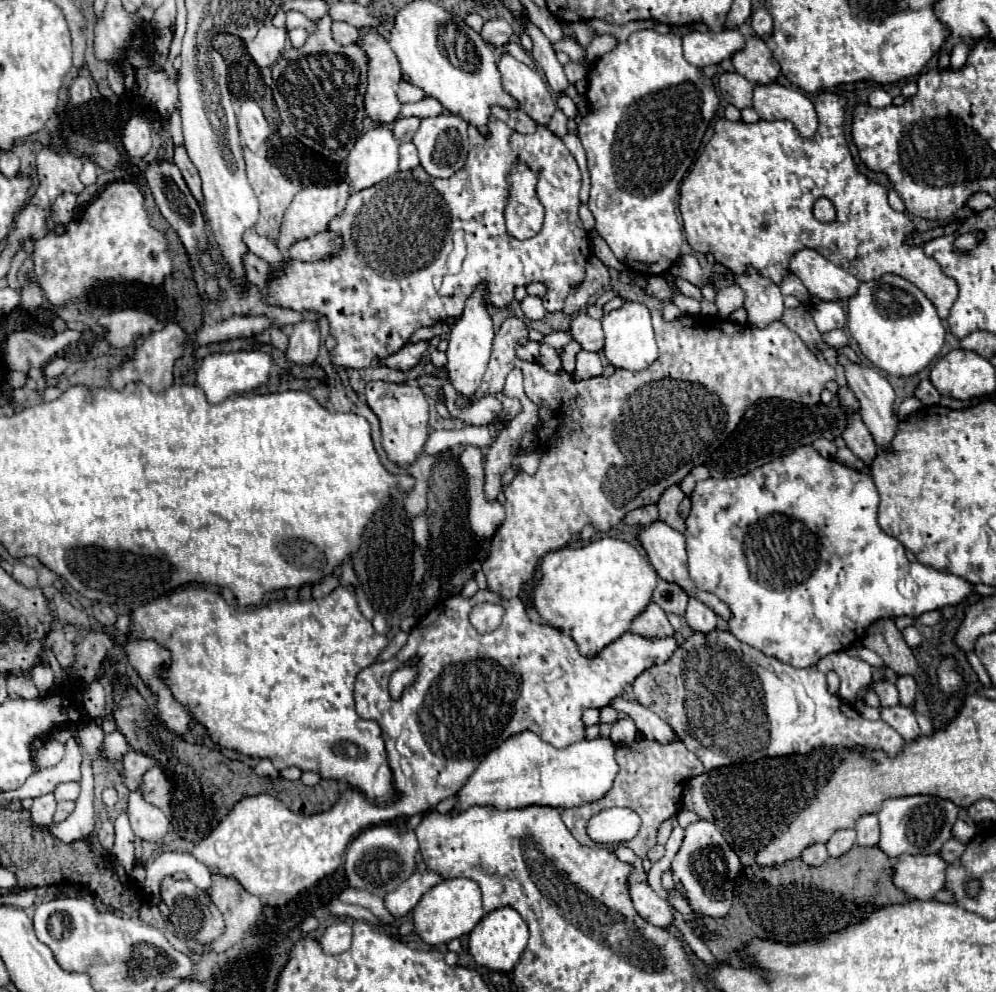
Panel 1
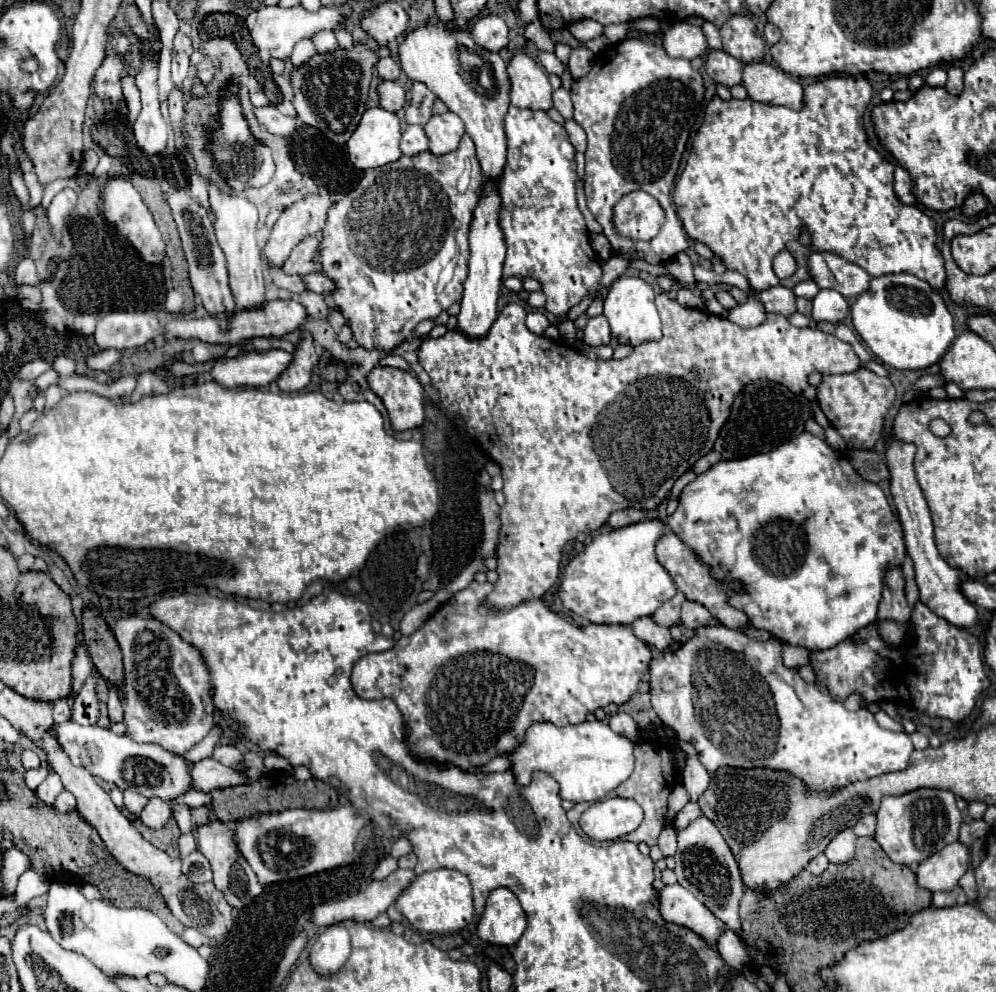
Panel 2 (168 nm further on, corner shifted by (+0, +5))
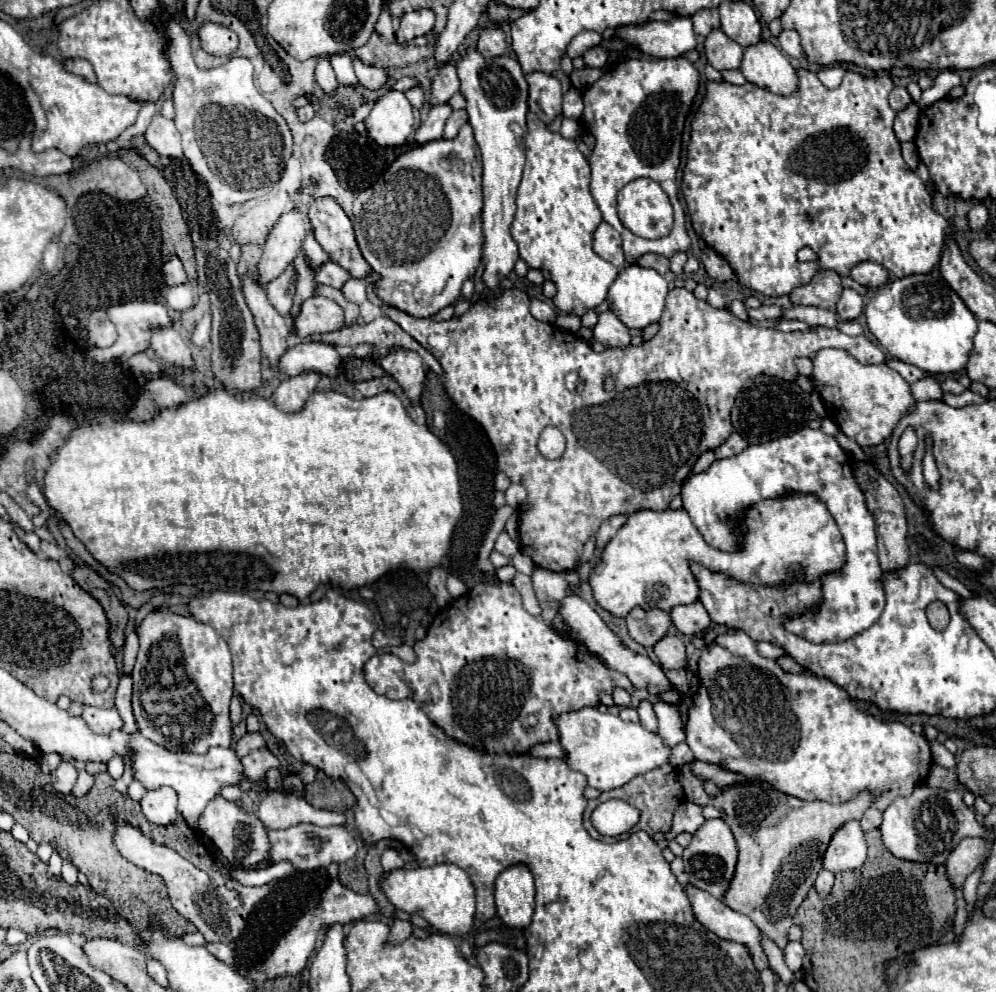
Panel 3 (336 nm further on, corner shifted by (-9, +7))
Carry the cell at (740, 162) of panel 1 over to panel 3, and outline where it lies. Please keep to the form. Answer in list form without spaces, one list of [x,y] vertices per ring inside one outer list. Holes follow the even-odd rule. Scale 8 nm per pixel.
[[[798,70],[798,78],[800,78],[800,88],[792,96],[778,96],[778,94],[772,94],[772,92],[758,88],[750,82],[746,82],[742,86],[734,86],[728,82],[708,82],[706,98],[704,98],[702,106],[698,108],[694,122],[692,122],[688,162],[686,162],[684,176],[682,176],[682,194],[686,200],[686,208],[688,208],[694,232],[710,248],[720,252],[720,256],[724,256],[724,260],[728,260],[728,264],[738,274],[740,284],[744,284],[746,288],[752,288],[764,296],[772,296],[772,298],[786,296],[792,288],[808,284],[820,270],[834,270],[840,276],[848,276],[852,266],[866,262],[866,260],[884,266],[888,270],[890,278],[904,278],[904,276],[912,276],[912,274],[932,272],[932,268],[938,266],[940,256],[942,256],[948,222],[942,214],[934,212],[932,194],[922,184],[922,180],[902,160],[900,142],[892,130],[896,112],[888,104],[888,94],[894,88],[890,76],[888,74],[846,72],[842,84],[834,90],[826,88],[818,80],[818,76],[810,70]],[[804,246],[808,246],[816,252],[816,256],[818,256],[816,262],[798,262],[796,260],[796,252]]]

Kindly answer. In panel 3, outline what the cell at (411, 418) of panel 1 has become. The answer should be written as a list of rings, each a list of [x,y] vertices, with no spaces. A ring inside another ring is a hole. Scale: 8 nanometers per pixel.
[[[396,348],[390,354],[380,358],[380,366],[400,384],[410,404],[416,404],[420,400],[426,372],[422,366],[422,358],[416,352]]]

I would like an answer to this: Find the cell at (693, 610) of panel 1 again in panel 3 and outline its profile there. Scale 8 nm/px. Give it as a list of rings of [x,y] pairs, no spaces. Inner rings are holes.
[[[696,600],[688,606],[672,608],[670,616],[672,616],[674,626],[686,636],[702,634],[710,626],[710,616],[708,616],[708,612],[700,600]]]

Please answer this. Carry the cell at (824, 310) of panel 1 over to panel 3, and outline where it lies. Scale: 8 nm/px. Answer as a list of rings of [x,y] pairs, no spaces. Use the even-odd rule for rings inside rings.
[[[844,288],[838,304],[836,304],[836,312],[840,316],[840,320],[856,320],[862,314],[862,296],[852,290],[852,288]]]

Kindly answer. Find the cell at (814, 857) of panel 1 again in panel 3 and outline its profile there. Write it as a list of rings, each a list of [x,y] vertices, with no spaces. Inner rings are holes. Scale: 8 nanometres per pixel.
[[[822,868],[818,872],[818,878],[814,882],[814,888],[820,892],[820,896],[826,896],[830,890],[832,890],[832,884],[834,884],[834,874],[826,868]]]

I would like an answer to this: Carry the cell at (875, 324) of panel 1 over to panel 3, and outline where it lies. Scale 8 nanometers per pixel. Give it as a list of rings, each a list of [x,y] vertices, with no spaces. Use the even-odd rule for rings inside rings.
[[[934,274],[888,280],[866,304],[866,324],[894,358],[930,374],[954,374],[964,368],[976,334],[976,318],[960,296]]]

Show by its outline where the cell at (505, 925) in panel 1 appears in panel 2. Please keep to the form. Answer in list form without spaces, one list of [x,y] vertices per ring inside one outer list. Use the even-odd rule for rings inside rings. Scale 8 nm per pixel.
[[[495,888],[487,898],[485,912],[477,924],[481,940],[497,946],[513,946],[525,932],[525,912],[509,888]]]

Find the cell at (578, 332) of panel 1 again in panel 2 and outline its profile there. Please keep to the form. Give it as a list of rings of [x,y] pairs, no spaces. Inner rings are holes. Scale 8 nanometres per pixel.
[[[603,314],[589,318],[587,326],[585,326],[585,344],[601,346],[601,344],[609,344],[609,342],[611,342],[611,328],[609,328],[607,318]]]

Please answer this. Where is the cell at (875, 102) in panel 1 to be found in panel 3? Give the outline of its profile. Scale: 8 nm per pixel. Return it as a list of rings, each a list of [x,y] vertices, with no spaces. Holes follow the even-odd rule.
[[[896,86],[896,88],[890,92],[890,106],[892,106],[896,112],[904,110],[910,102],[912,102],[912,98],[910,98],[910,94],[908,94],[908,90],[906,90],[904,86]]]

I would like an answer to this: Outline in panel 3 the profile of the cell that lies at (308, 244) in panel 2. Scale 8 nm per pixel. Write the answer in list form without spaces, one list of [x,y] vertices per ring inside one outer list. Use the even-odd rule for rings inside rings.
[[[288,266],[276,280],[272,280],[266,286],[266,292],[268,292],[268,298],[272,300],[272,306],[282,316],[288,316],[290,310],[292,310],[294,292],[296,292],[296,280],[298,280],[296,268],[294,266]]]

